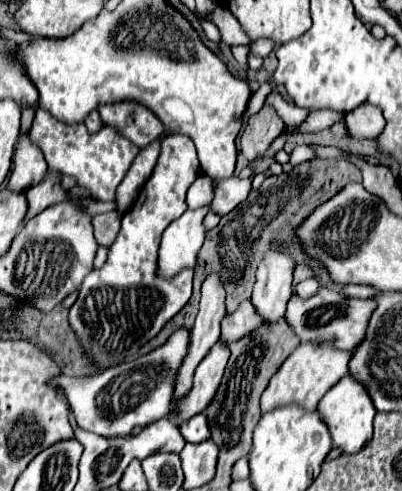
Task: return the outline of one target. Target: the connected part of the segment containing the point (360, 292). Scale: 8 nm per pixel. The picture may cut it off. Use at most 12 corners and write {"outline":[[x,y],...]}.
{"outline":[[345,285],[347,297],[369,299],[377,289],[369,285]]}

